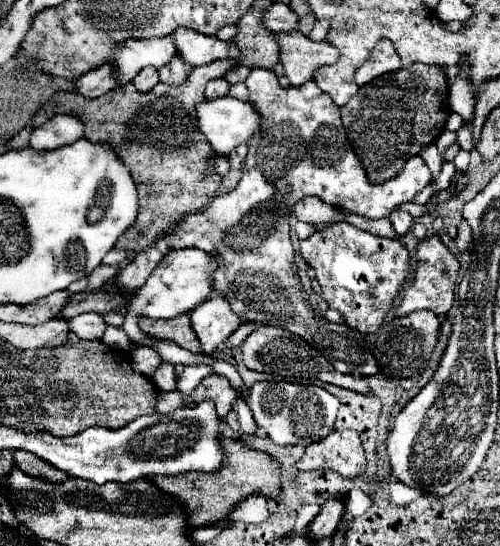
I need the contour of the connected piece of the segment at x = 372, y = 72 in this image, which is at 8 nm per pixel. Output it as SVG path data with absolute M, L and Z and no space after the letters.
M381 38L377 42L377 46L371 50L371 56L357 68L355 82L359 86L363 86L369 80L373 80L385 72L395 72L397 68L401 68L401 58L399 58L393 42L387 38Z

